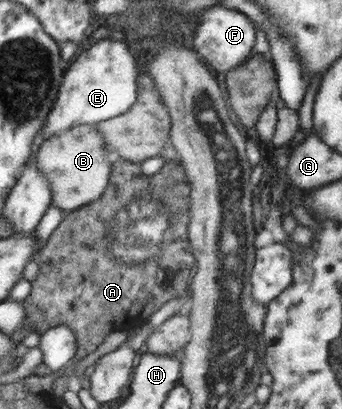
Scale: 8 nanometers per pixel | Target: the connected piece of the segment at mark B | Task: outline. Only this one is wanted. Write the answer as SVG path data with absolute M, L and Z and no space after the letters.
M83 124L75 126L57 137L41 142L36 151L37 166L43 168L51 192L53 192L53 204L61 211L77 213L86 208L86 204L101 198L101 194L109 186L111 178L111 164L114 156L106 150L106 145L99 128L95 124Z

